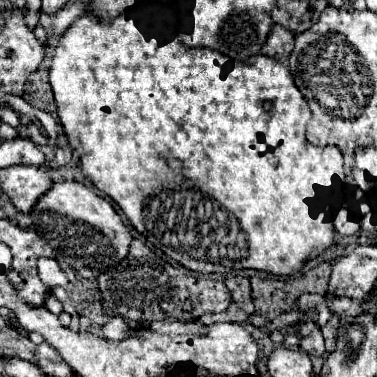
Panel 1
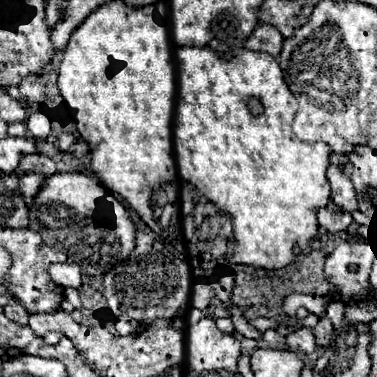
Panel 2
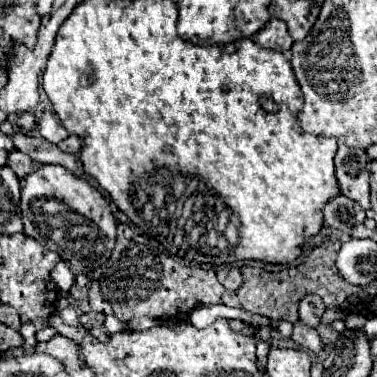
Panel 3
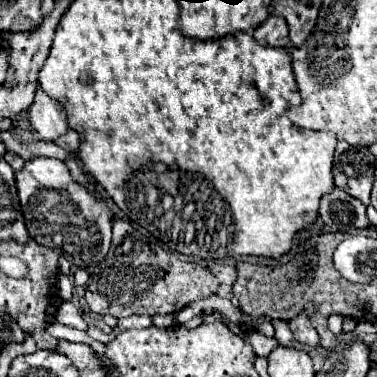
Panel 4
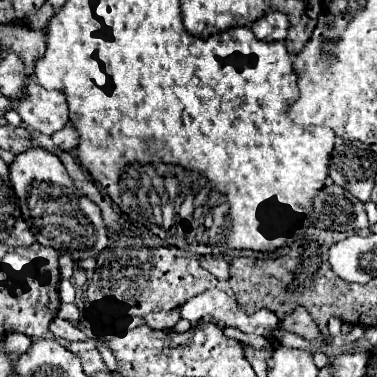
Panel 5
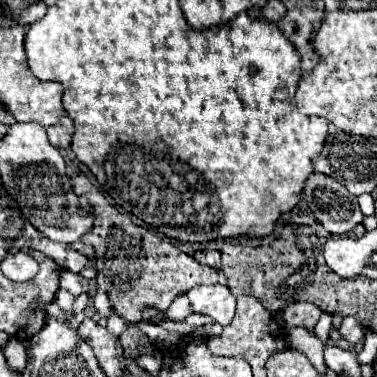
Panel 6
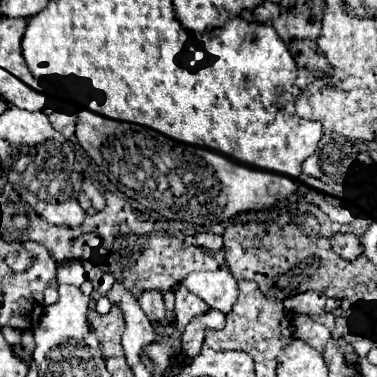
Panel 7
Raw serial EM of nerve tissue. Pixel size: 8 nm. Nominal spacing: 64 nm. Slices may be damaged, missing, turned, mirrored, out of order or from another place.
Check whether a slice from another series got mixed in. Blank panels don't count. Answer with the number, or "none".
none

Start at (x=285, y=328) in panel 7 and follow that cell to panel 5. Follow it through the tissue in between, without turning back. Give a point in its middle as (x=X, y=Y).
(x=259, y=358)

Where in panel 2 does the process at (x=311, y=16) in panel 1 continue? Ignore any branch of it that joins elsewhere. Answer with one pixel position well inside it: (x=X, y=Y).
(x=289, y=14)

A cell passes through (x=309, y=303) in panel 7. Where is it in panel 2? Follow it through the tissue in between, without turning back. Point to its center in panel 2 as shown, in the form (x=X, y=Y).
(x=300, y=340)

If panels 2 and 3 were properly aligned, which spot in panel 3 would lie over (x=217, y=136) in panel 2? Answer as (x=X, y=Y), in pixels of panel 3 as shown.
(x=231, y=136)

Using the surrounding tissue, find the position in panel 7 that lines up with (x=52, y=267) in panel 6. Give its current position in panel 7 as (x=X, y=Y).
(x=56, y=260)

